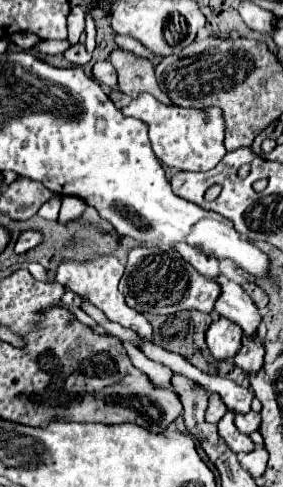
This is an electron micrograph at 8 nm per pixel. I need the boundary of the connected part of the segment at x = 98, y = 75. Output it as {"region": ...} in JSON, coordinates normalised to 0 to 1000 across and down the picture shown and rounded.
{"region":[[[343,125],[329,138],[329,158],[392,183],[413,179],[413,150],[385,125]]]}

